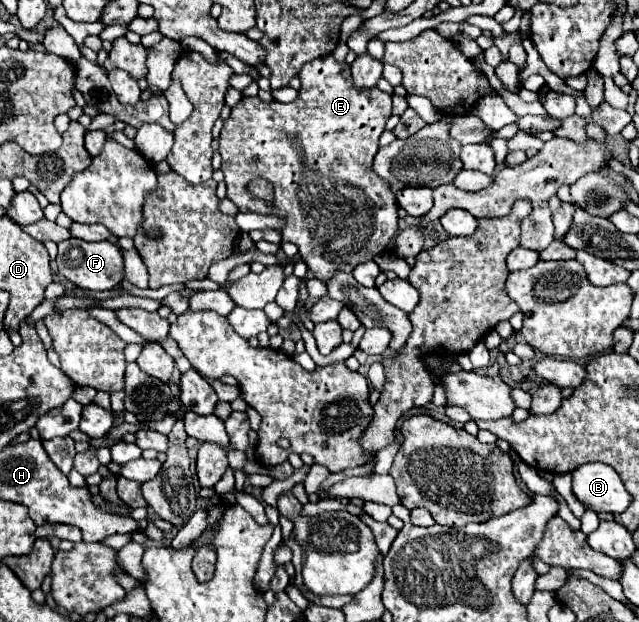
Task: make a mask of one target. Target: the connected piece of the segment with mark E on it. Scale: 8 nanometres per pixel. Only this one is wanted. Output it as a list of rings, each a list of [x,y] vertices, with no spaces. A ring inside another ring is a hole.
[[[327,55],[327,57],[319,57],[311,63],[307,63],[301,73],[299,73],[299,79],[301,79],[301,89],[299,89],[299,97],[291,103],[279,103],[279,101],[271,101],[271,103],[263,103],[259,97],[243,97],[233,109],[231,109],[231,117],[225,121],[223,129],[221,129],[221,157],[223,157],[223,163],[221,163],[221,171],[225,173],[225,183],[227,183],[227,197],[237,205],[239,211],[247,213],[247,211],[253,211],[253,213],[261,213],[261,215],[275,215],[279,219],[285,221],[285,225],[279,229],[281,233],[281,241],[289,241],[289,243],[295,243],[299,247],[299,253],[303,257],[303,261],[307,263],[309,271],[323,283],[327,283],[335,273],[343,271],[343,273],[351,273],[359,263],[363,261],[369,261],[373,259],[375,255],[383,253],[385,247],[389,245],[389,241],[397,235],[397,201],[395,201],[395,195],[387,189],[387,183],[383,179],[379,179],[373,169],[371,169],[371,163],[373,163],[373,157],[379,149],[379,135],[383,133],[385,129],[385,121],[389,119],[391,115],[391,95],[379,91],[379,89],[365,89],[363,93],[355,91],[353,85],[351,85],[351,71],[341,67],[333,55]],[[255,177],[265,177],[267,181],[271,181],[271,185],[275,187],[275,205],[263,205],[263,201],[255,201],[255,197],[247,197],[247,181],[253,181]]]

